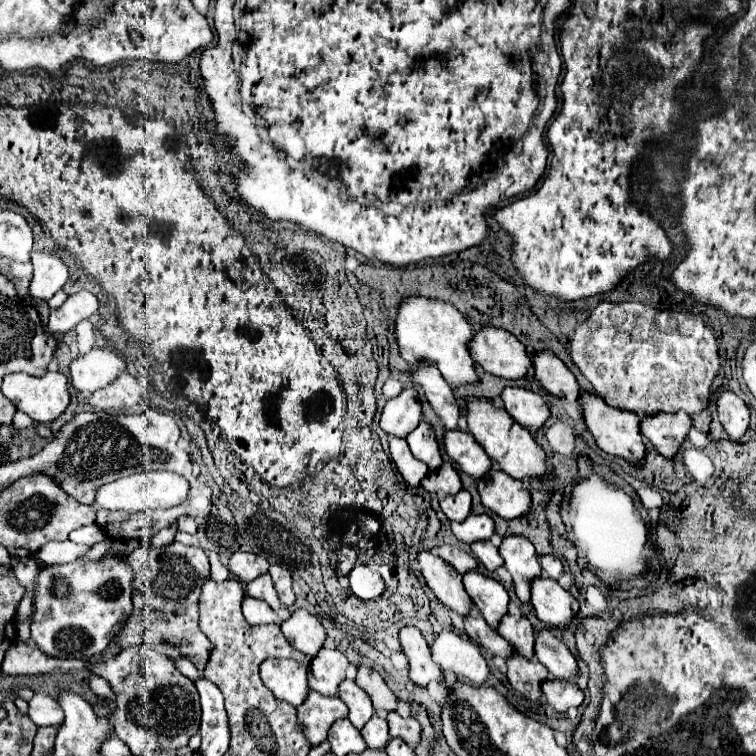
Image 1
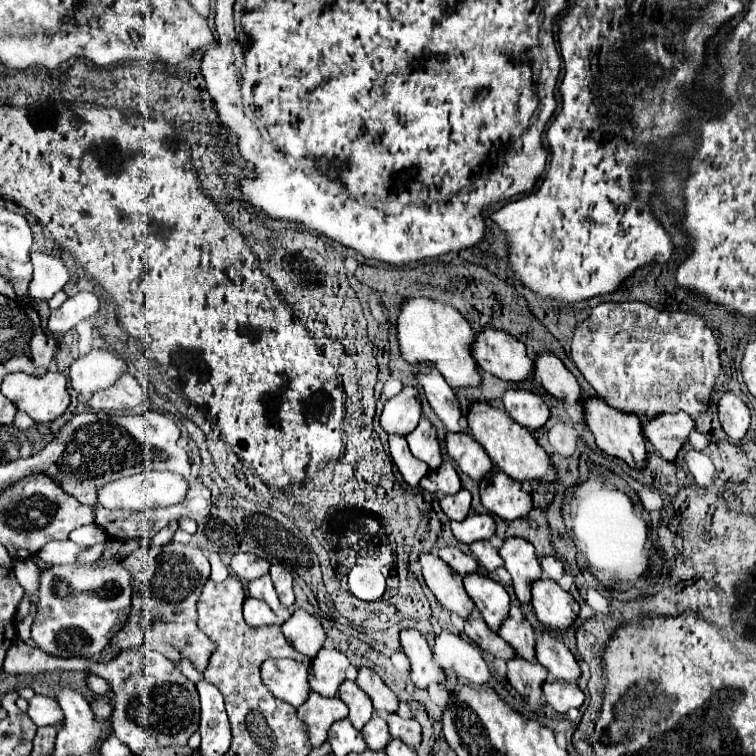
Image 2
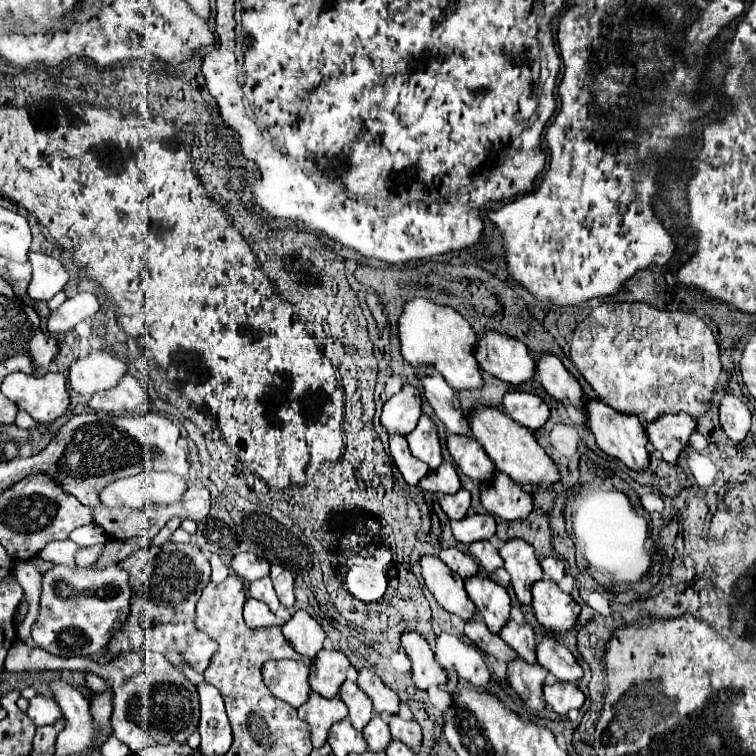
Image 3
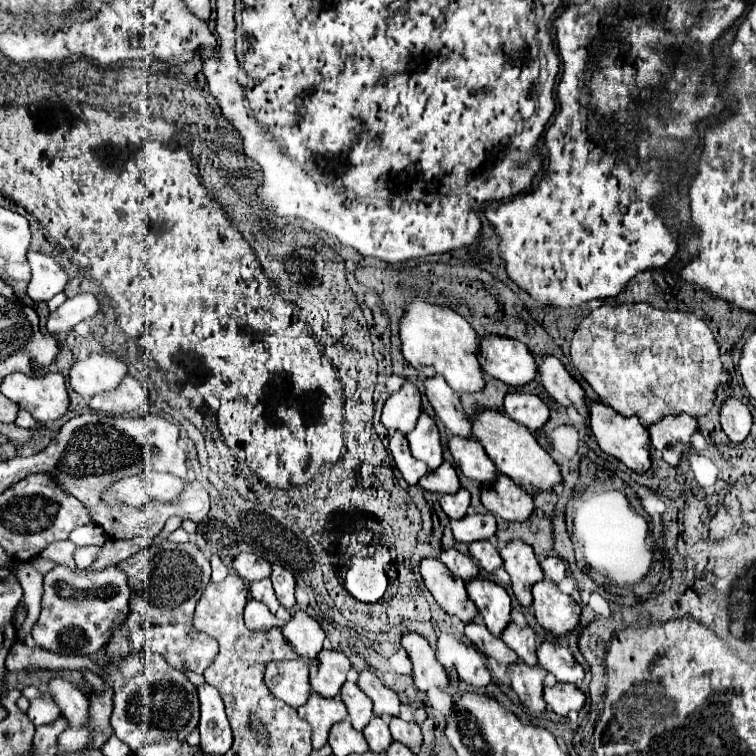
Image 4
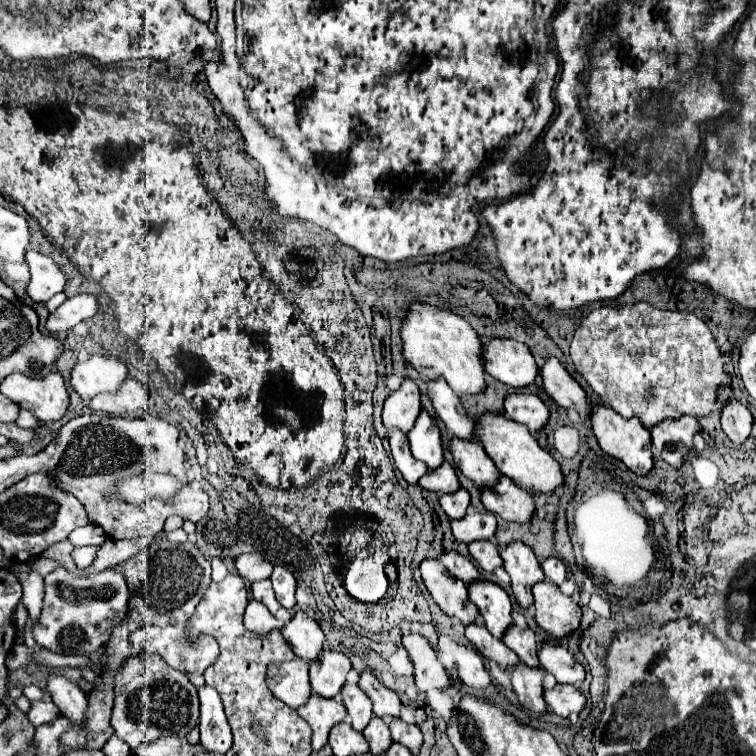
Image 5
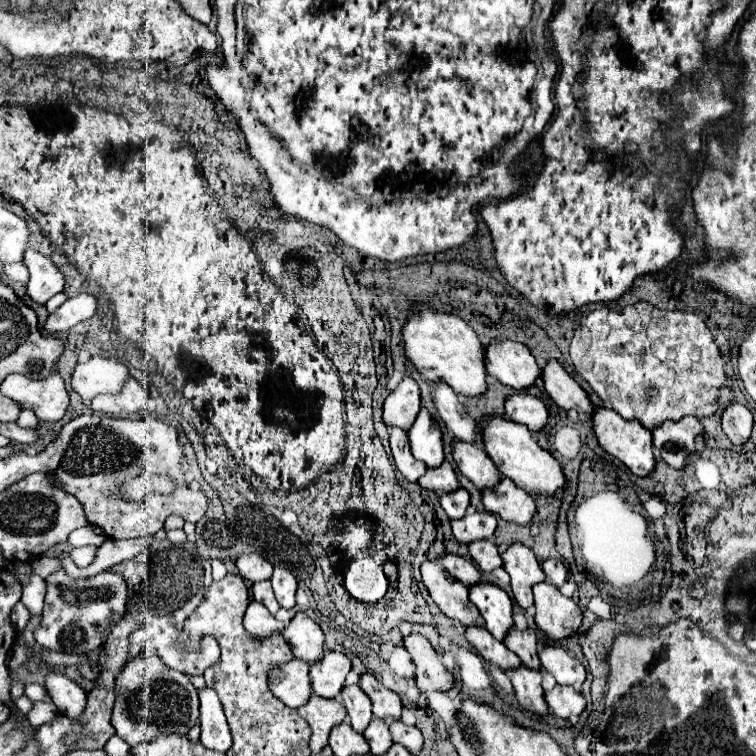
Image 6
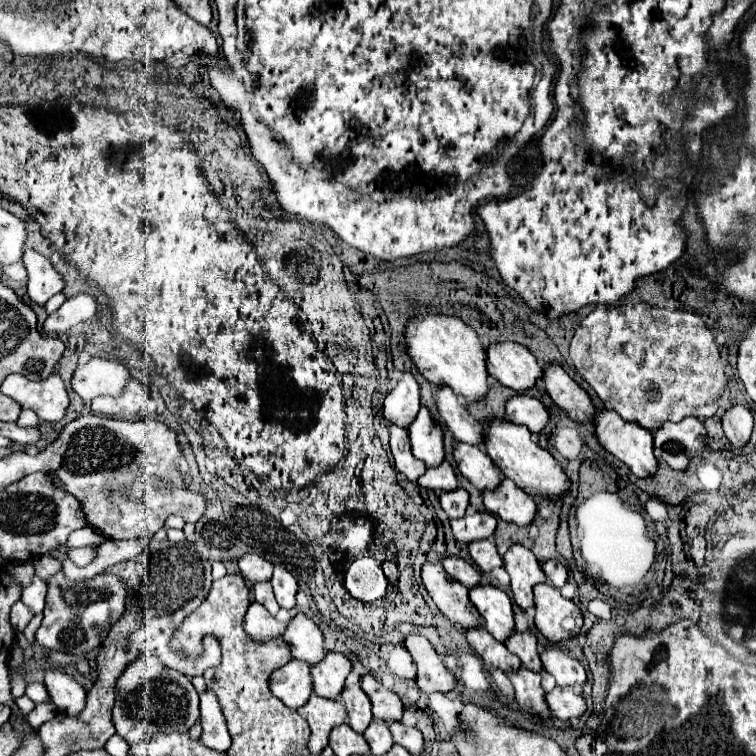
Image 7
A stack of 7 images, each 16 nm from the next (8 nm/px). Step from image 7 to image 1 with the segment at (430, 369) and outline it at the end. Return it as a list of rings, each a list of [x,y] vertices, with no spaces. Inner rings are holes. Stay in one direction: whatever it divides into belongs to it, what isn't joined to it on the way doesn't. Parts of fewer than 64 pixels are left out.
[[[424,296],[402,300],[400,312],[396,318],[396,338],[398,338],[400,354],[408,364],[412,366],[418,366],[424,362],[436,364],[436,368],[452,388],[480,382],[480,376],[476,374],[474,360],[468,350],[468,344],[474,338],[472,328],[454,306],[424,298]]]

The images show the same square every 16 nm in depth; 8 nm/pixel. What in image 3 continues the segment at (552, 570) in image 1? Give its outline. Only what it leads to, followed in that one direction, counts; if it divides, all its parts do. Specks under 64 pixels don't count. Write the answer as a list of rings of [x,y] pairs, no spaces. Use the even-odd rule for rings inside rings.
[[[548,556],[540,564],[542,564],[542,570],[544,570],[544,578],[548,578],[548,580],[560,582],[564,578],[564,574],[566,574],[564,562],[558,556]]]

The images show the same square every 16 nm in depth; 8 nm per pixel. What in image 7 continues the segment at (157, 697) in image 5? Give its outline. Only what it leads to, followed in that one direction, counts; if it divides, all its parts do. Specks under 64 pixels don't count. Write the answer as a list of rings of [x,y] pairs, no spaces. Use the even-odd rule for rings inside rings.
[[[138,656],[118,678],[114,726],[128,744],[146,740],[160,730],[188,732],[196,724],[198,716],[198,692],[194,690],[190,678],[166,668],[154,656]]]

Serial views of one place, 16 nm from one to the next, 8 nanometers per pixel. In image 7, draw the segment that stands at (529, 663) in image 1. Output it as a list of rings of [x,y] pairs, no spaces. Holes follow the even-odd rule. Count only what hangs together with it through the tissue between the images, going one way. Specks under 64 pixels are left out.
[[[520,668],[518,672],[508,674],[508,678],[510,678],[510,682],[512,682],[514,690],[516,690],[516,702],[520,704],[522,710],[538,714],[542,718],[550,718],[552,716],[550,710],[548,710],[548,704],[544,700],[546,692],[540,686],[540,680],[542,680],[540,674]]]

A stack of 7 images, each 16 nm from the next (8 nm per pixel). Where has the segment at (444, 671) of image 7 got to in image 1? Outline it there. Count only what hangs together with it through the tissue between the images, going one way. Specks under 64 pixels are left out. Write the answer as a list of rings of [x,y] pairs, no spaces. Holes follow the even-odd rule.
[[[402,628],[400,630],[402,650],[410,660],[410,678],[416,686],[426,688],[430,682],[442,682],[442,670],[436,662],[432,662],[430,648],[416,628]]]

